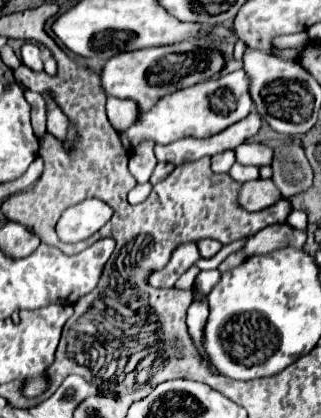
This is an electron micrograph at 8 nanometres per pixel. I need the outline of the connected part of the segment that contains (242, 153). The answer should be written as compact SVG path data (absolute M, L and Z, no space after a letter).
M247 142L247 144L237 146L235 154L237 154L239 164L251 164L251 166L271 164L271 158L273 158L273 150L257 142Z

